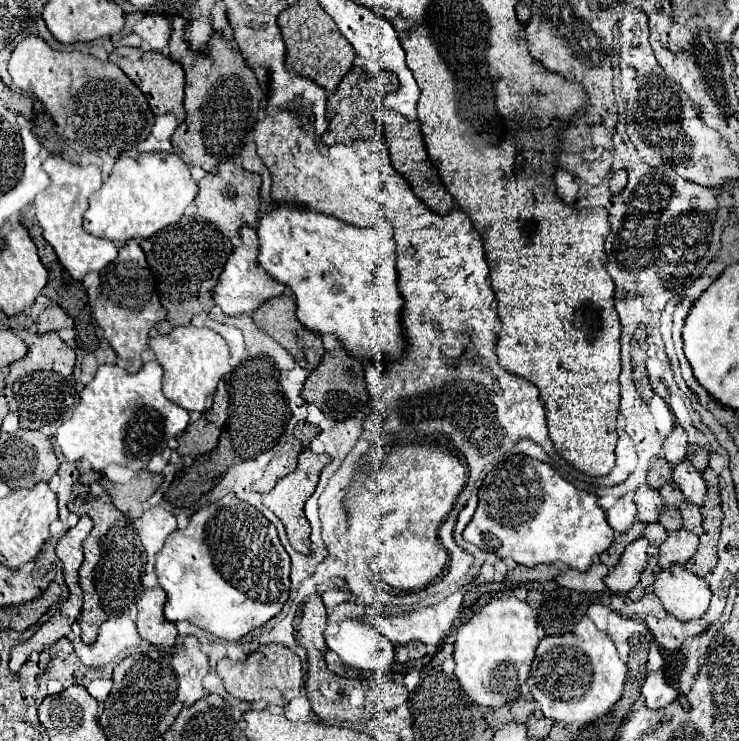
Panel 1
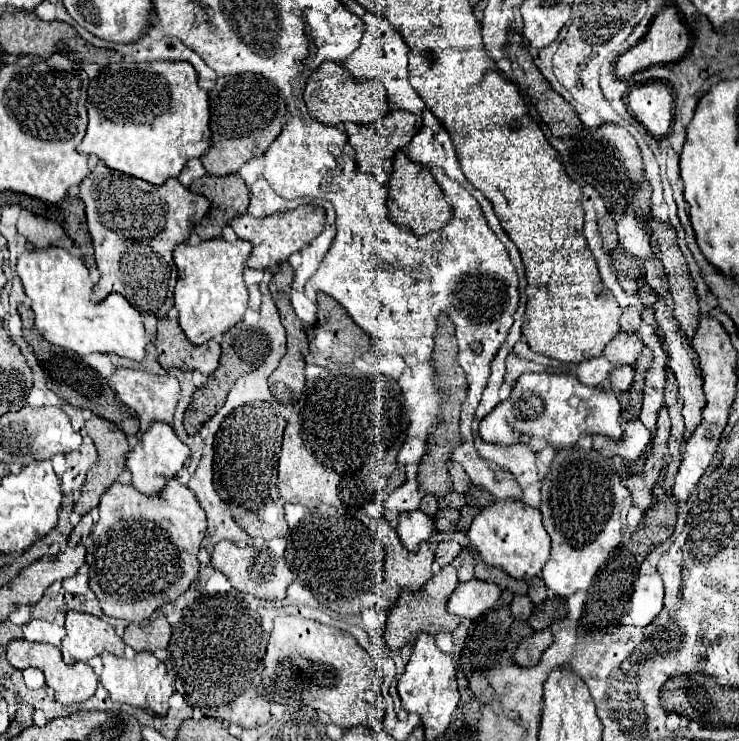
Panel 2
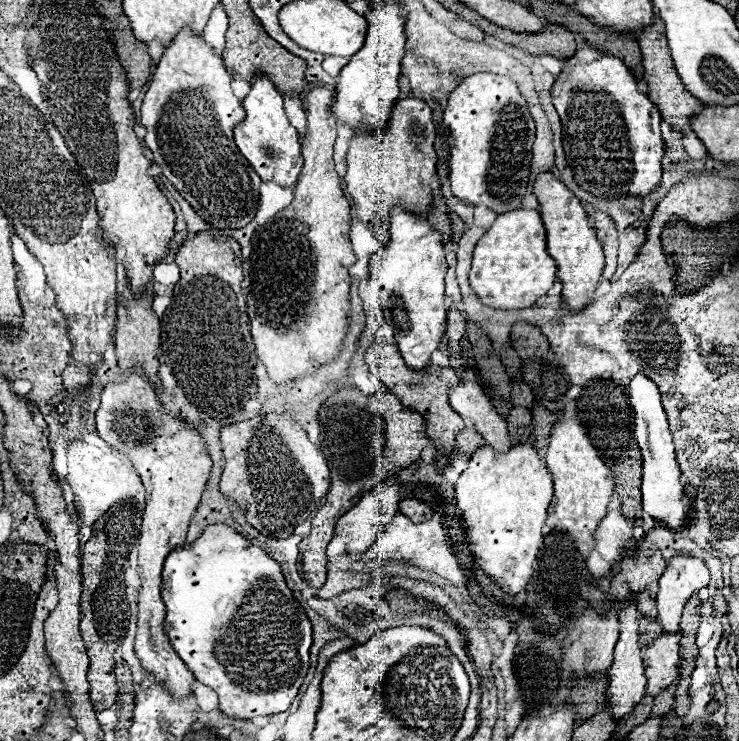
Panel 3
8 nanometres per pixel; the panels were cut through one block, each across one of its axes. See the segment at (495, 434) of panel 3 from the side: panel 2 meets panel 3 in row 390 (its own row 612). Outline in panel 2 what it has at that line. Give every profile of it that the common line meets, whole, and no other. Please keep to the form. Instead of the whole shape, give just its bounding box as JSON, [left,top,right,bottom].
[448,580,502,620]

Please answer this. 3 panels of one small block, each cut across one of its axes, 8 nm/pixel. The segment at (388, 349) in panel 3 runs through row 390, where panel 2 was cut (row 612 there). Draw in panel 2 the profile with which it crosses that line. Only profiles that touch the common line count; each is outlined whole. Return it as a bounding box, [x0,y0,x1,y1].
[384,564,460,652]

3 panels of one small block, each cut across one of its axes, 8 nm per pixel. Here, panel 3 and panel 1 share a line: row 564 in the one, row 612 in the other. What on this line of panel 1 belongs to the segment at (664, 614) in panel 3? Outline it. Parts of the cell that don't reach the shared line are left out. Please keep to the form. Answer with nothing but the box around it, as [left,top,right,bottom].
[654,564,710,622]

